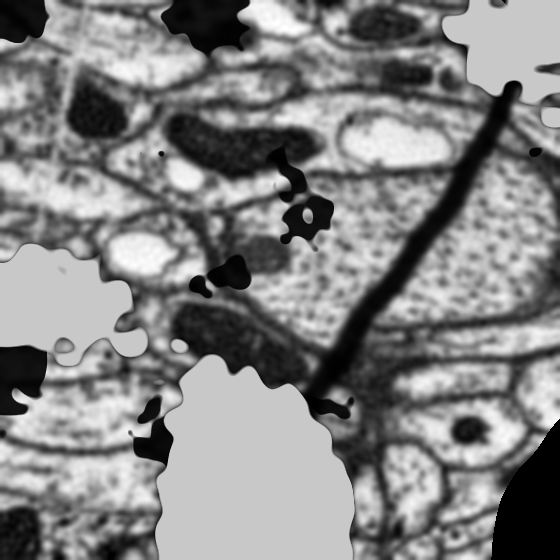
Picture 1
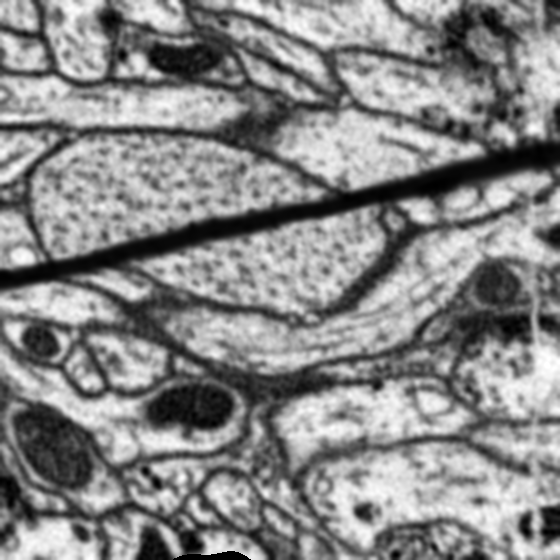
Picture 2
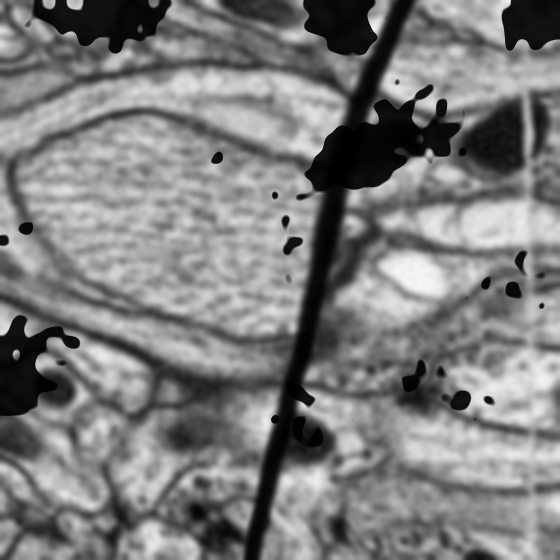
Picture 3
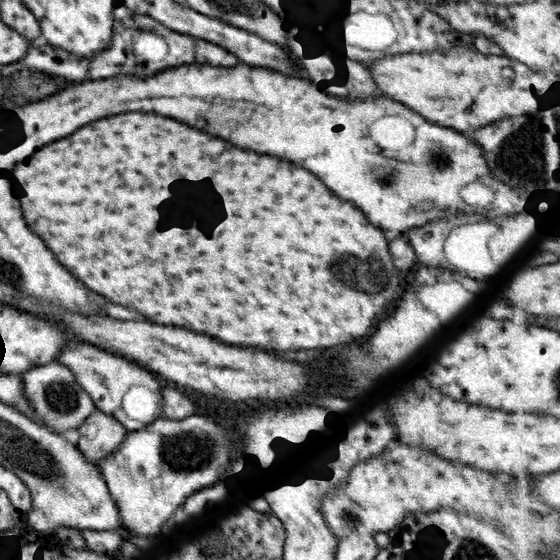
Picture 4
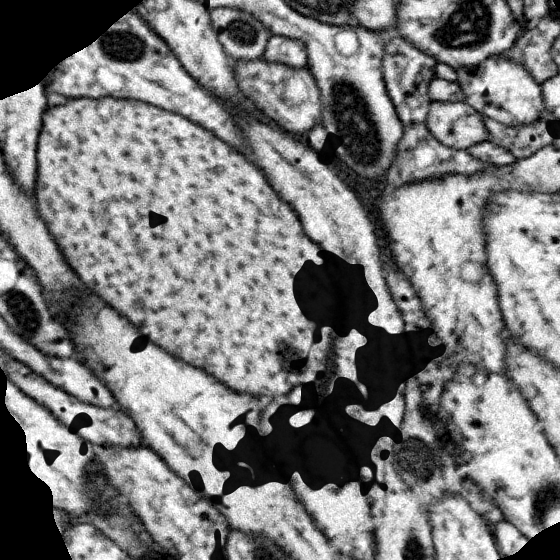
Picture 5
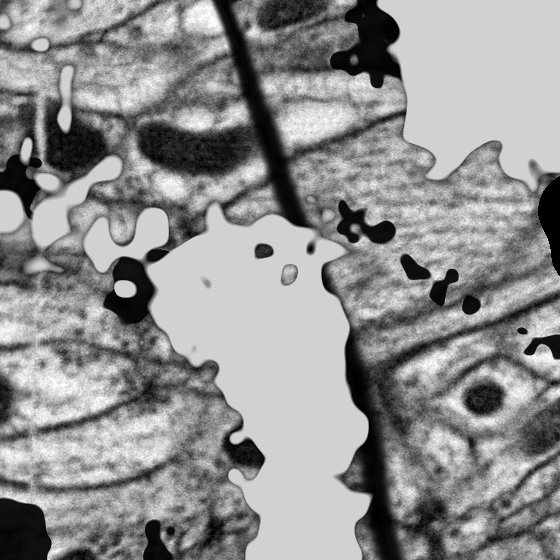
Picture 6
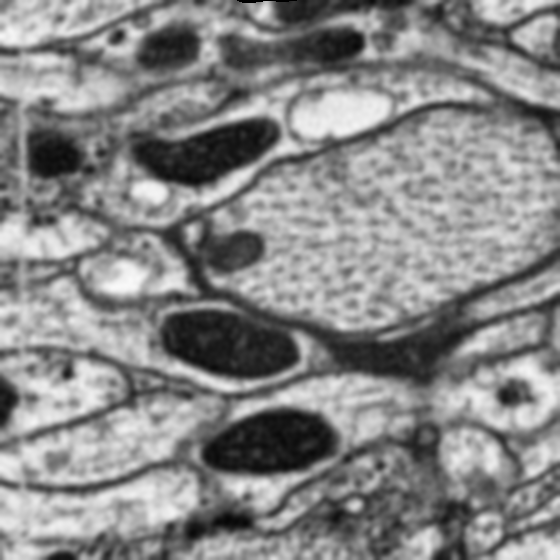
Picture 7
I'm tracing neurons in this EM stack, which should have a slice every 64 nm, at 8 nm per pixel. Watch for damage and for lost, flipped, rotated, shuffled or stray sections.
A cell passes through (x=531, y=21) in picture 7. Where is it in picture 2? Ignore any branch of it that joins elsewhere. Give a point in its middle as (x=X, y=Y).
(x=16, y=11)

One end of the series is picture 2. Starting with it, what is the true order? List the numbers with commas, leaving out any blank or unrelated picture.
2, 5, 4, 3, 6, 1, 7

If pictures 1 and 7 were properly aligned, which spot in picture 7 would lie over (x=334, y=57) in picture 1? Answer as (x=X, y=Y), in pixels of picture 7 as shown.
(x=270, y=45)

